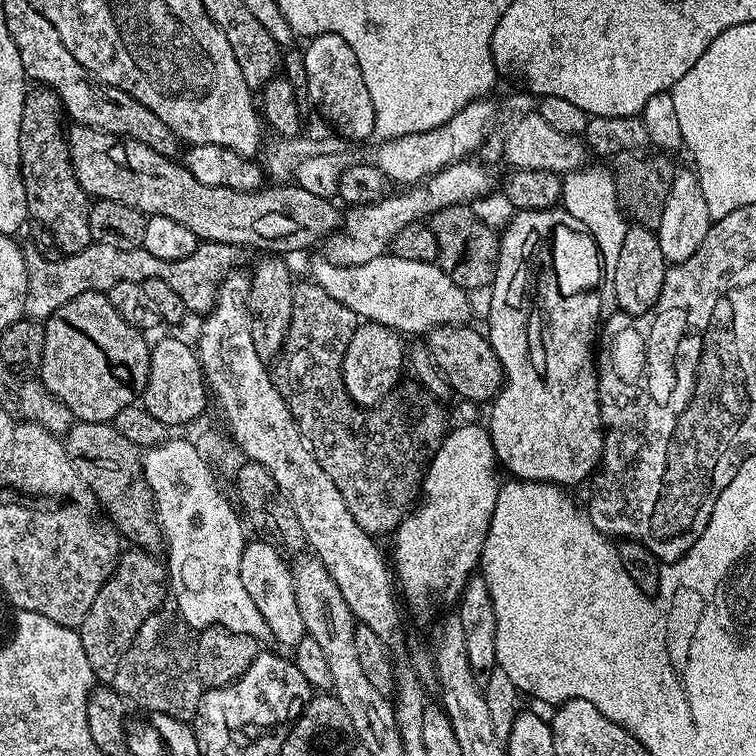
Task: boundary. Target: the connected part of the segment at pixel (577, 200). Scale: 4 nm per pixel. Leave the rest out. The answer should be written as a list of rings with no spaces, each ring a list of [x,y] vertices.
[[[584,166],[578,171],[565,173],[561,184],[563,186],[561,207],[583,224],[598,246],[601,260],[599,308],[601,315],[607,318],[617,311],[614,287],[615,267],[618,266],[622,241],[630,227],[617,202],[615,176],[607,167]]]

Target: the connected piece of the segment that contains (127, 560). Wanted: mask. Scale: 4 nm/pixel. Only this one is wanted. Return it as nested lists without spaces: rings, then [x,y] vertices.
[[[128,551],[120,556],[112,576],[98,590],[78,629],[90,670],[100,682],[110,682],[114,674],[118,674],[118,666],[126,650],[130,650],[142,622],[146,622],[153,612],[161,611],[165,607],[164,599],[167,601],[170,596],[167,567],[161,561],[159,564],[151,552]]]

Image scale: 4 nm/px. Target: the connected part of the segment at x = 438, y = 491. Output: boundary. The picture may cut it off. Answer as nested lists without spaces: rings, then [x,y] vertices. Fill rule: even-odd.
[[[480,423],[455,428],[456,425],[427,461],[422,503],[405,516],[394,533],[394,570],[412,604],[426,603],[432,590],[441,592],[448,600],[459,597],[468,579],[480,568],[490,518],[498,502],[502,480],[496,477],[498,461],[487,427]]]

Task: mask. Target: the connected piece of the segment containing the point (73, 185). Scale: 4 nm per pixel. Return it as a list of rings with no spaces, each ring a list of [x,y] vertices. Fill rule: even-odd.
[[[36,86],[33,89],[33,92],[31,89],[24,97],[24,109],[20,123],[20,176],[24,179],[28,215],[35,223],[46,226],[46,230],[50,230],[50,234],[54,234],[54,242],[58,242],[61,253],[81,252],[94,240],[88,217],[90,197],[77,182],[72,163],[68,160],[66,124],[62,119],[62,105],[58,94],[43,86]]]

